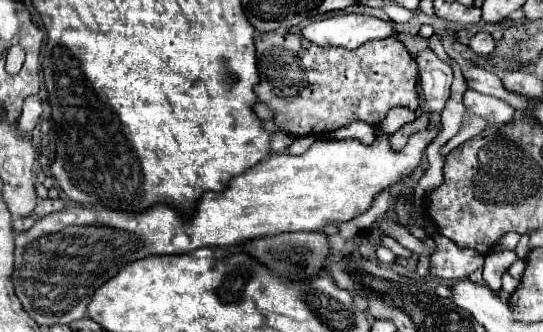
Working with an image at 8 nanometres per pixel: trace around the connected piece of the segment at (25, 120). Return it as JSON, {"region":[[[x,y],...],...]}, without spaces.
{"region":[[[38,94],[28,96],[24,100],[24,104],[22,104],[22,114],[20,114],[20,120],[18,120],[18,130],[26,132],[30,136],[32,130],[34,130],[34,126],[40,120],[40,114],[42,114],[42,106],[40,106]]]}

